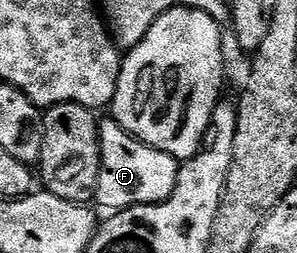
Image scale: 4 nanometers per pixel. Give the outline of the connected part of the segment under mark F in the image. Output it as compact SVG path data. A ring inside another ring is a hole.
M115 120L107 121L100 122L100 179L95 201L101 202L108 212L165 202L174 192L181 163L166 152L133 138Z

